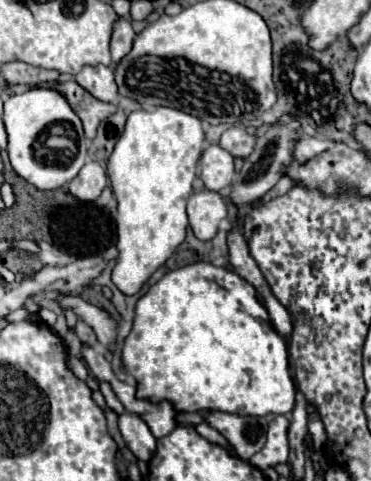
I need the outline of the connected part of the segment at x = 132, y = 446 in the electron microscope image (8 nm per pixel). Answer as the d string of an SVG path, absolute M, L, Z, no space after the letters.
M123 412L119 414L119 430L129 446L129 450L143 462L149 462L151 456L155 454L157 448L157 440L151 434L149 426L143 422L143 418L139 414L131 414L131 412Z

